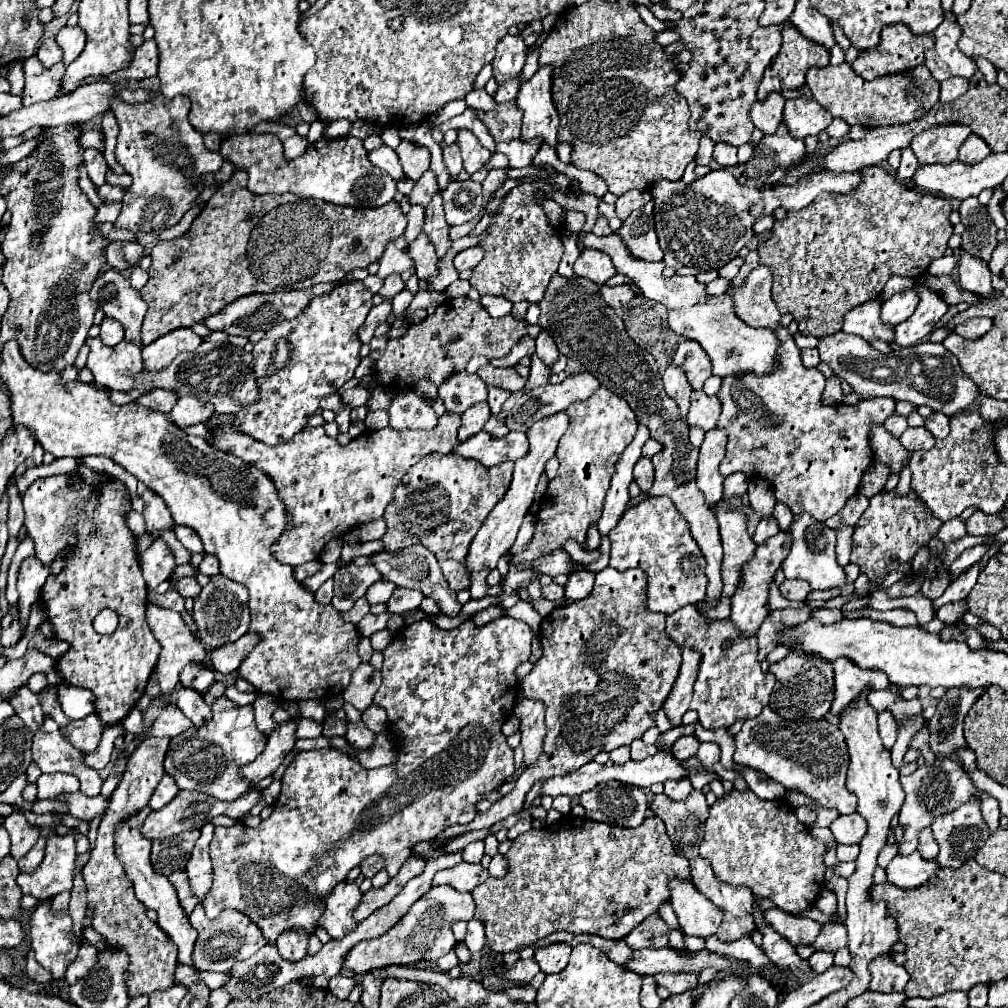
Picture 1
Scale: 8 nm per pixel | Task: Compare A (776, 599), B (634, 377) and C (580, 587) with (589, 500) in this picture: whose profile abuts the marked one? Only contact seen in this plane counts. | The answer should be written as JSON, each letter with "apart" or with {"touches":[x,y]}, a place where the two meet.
{"A":"apart","B":{"touches":[623,399]},"C":"apart"}

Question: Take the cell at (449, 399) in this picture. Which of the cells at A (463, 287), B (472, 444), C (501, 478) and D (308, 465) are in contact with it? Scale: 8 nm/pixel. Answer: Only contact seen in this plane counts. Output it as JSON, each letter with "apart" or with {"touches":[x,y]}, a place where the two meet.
{"A":"apart","B":"apart","C":"apart","D":{"touches":[453,412]}}

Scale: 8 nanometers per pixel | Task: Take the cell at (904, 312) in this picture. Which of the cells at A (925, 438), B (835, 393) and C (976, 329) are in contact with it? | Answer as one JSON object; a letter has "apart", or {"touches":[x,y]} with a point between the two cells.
{"A":"apart","B":"apart","C":"apart"}

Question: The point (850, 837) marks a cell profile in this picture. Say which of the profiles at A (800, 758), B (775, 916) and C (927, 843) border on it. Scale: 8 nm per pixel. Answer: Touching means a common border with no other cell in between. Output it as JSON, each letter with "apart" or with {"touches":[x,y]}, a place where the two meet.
{"A":{"touches":[848,814]},"B":"apart","C":"apart"}

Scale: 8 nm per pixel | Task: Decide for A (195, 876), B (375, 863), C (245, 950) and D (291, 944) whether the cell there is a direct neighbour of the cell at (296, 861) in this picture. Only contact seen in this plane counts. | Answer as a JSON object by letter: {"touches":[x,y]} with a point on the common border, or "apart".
{"A":{"touches":[211,865]},"B":{"touches":[373,854]},"C":{"touches":[239,911]},"D":{"touches":[290,929]}}

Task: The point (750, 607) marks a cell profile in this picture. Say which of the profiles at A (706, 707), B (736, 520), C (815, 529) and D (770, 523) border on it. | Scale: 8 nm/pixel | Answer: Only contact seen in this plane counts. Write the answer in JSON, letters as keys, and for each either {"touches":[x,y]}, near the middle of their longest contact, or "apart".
{"A":{"touches":[740,629]},"B":{"touches":[741,570]},"C":{"touches":[789,548]},"D":{"touches":[769,537]}}

